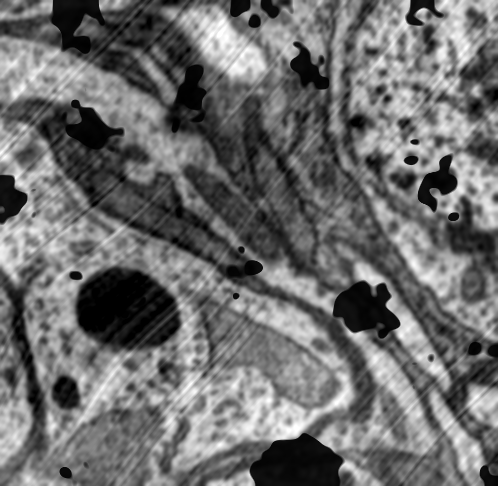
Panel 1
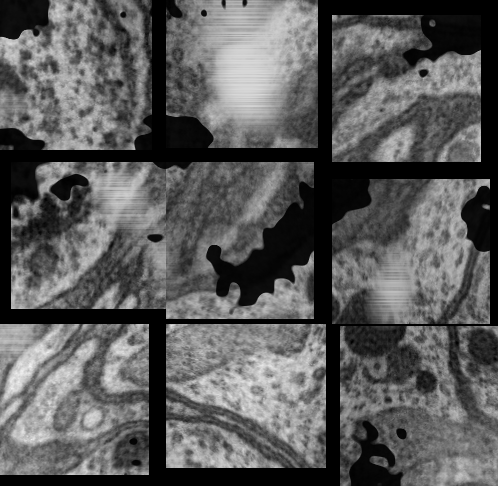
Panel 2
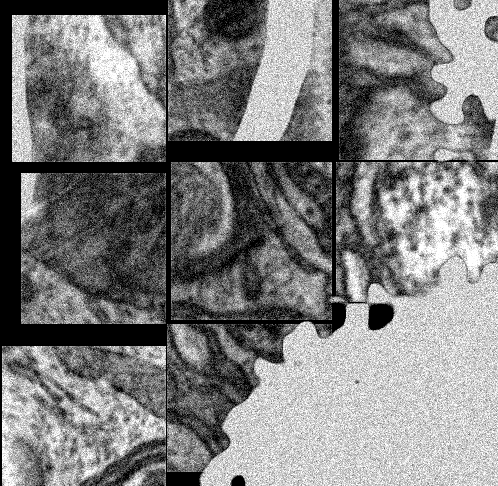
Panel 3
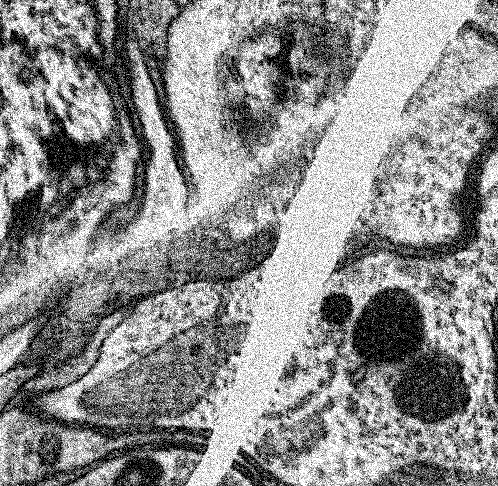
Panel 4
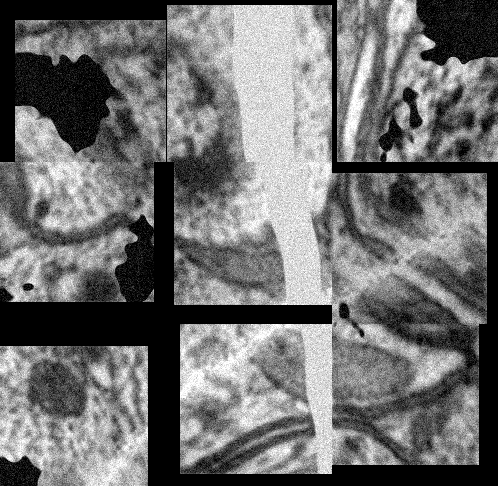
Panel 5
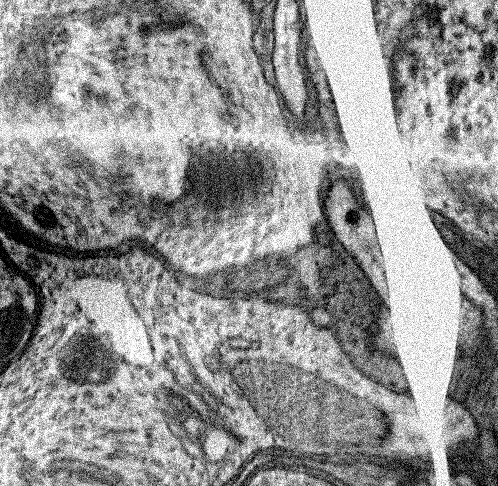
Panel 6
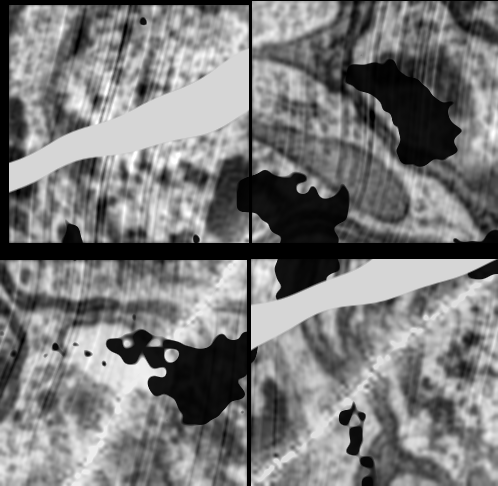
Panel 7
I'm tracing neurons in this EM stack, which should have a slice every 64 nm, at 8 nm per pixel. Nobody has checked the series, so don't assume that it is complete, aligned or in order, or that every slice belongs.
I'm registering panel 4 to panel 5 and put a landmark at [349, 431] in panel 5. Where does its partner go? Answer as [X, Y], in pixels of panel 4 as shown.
[142, 458]

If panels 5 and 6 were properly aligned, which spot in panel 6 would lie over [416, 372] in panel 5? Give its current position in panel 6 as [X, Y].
[392, 422]

